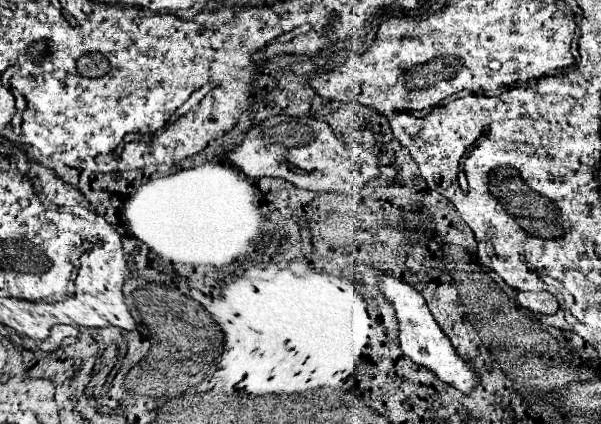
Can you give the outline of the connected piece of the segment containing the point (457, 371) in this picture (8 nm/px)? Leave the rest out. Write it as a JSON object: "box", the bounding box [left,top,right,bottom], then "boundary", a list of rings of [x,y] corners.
{"box":[378,275,480,393],"boundary":[[[382,275],[378,281],[378,289],[382,291],[382,295],[392,303],[394,311],[396,311],[396,319],[398,319],[398,339],[400,339],[400,349],[404,355],[408,355],[414,363],[428,367],[432,373],[436,373],[436,377],[444,383],[454,385],[456,389],[460,389],[462,393],[470,393],[480,379],[476,377],[476,373],[462,361],[462,357],[456,355],[454,347],[450,345],[448,337],[444,335],[444,331],[438,327],[438,323],[434,321],[424,297],[408,283]]]}

